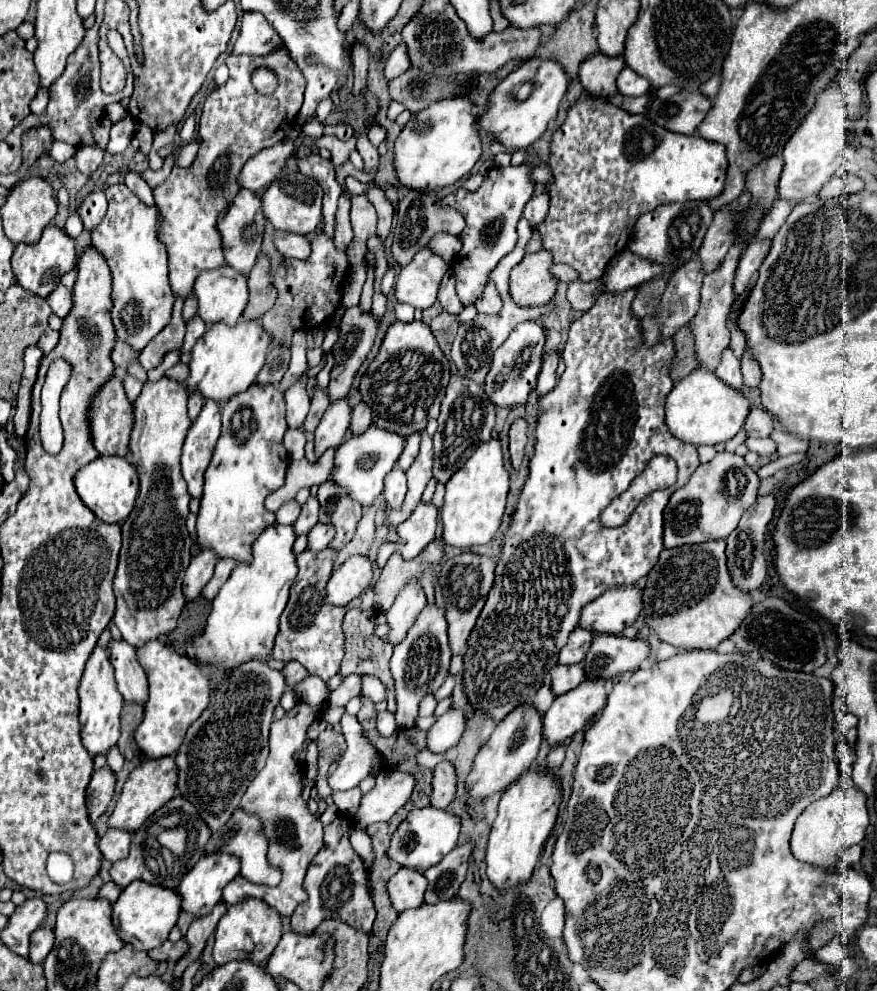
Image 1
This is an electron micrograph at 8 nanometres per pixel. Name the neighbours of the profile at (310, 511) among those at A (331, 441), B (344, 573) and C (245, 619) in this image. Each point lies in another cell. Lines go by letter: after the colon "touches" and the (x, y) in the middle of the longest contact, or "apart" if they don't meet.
A: apart
B: apart
C: touches (293, 530)

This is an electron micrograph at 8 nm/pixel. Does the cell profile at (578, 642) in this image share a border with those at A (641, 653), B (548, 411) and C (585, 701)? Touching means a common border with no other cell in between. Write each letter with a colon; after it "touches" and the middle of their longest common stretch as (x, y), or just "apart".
A: touches (588, 649)
B: touches (564, 645)
C: apart

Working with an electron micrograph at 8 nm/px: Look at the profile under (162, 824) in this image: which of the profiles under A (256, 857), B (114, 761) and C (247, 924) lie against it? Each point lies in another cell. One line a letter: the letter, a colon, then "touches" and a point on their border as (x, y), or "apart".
A: touches (206, 844)
B: apart
C: apart

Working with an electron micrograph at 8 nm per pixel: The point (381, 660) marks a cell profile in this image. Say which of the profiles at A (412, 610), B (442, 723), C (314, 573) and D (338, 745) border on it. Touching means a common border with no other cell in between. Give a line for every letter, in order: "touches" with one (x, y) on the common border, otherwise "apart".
A: touches (388, 642)
B: apart
C: touches (344, 642)
D: apart

